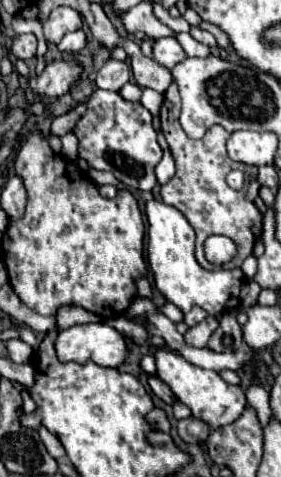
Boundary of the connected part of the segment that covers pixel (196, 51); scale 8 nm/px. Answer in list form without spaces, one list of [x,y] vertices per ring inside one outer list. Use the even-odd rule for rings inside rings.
[[[178,32],[178,34],[174,34],[174,38],[180,42],[180,46],[184,48],[184,52],[188,56],[210,56],[210,48],[196,42],[188,32]]]

